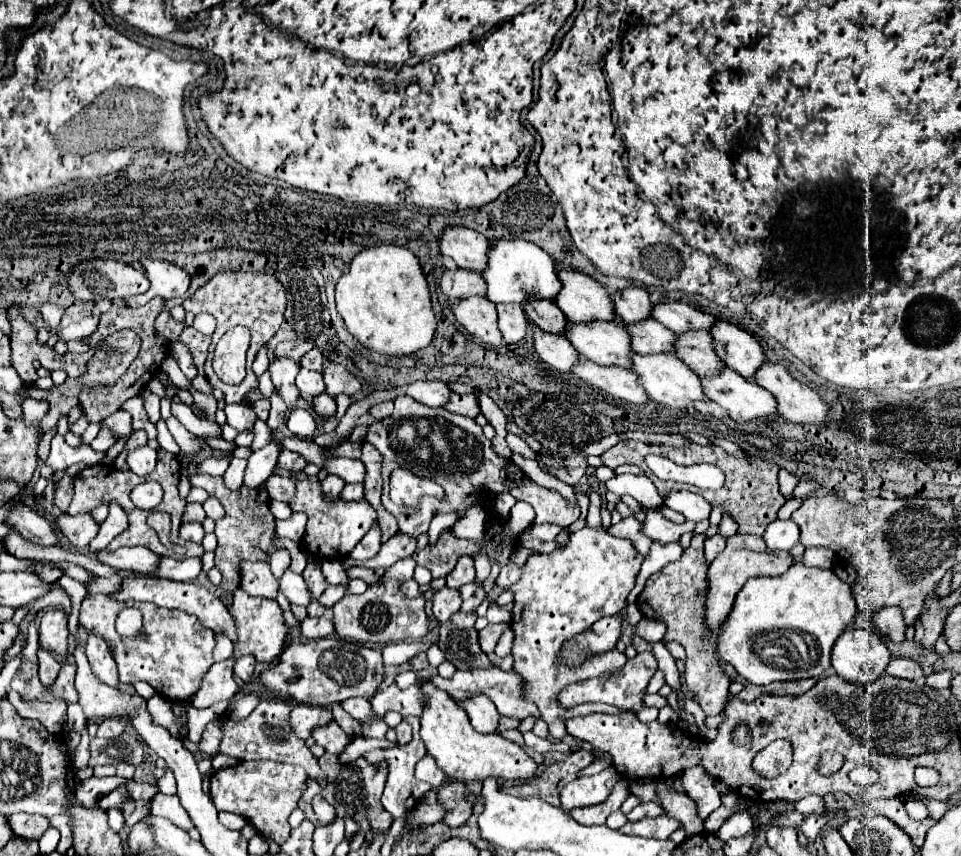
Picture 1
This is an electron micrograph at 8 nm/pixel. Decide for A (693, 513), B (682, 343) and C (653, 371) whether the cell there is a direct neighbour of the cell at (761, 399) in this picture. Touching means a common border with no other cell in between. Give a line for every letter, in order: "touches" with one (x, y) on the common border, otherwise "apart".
A: apart
B: touches (712, 373)
C: touches (701, 387)

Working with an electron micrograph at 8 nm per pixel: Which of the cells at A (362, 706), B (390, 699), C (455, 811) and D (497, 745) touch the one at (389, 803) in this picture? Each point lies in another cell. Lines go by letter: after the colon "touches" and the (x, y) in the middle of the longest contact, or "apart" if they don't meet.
A: apart
B: touches (410, 715)
C: touches (445, 786)
D: touches (419, 735)

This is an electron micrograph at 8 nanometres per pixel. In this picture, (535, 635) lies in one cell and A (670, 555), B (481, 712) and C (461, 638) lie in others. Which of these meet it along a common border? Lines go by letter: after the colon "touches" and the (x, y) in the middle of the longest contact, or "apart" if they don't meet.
A: touches (636, 577)
B: apart
C: apart

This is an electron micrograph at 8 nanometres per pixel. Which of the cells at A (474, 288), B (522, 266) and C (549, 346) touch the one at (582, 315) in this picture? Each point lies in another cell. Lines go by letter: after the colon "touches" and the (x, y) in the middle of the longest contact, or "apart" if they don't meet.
A: apart
B: touches (557, 279)
C: apart

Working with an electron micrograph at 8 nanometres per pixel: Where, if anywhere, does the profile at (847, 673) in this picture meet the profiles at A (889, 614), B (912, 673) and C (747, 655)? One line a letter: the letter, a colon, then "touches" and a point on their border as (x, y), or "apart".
A: touches (879, 633)
B: touches (887, 664)
C: touches (835, 642)

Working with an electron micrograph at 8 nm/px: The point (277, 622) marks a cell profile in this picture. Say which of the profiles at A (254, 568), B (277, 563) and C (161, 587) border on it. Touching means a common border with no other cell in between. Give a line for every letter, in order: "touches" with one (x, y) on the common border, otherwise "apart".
A: touches (256, 595)
B: apart
C: touches (233, 624)

